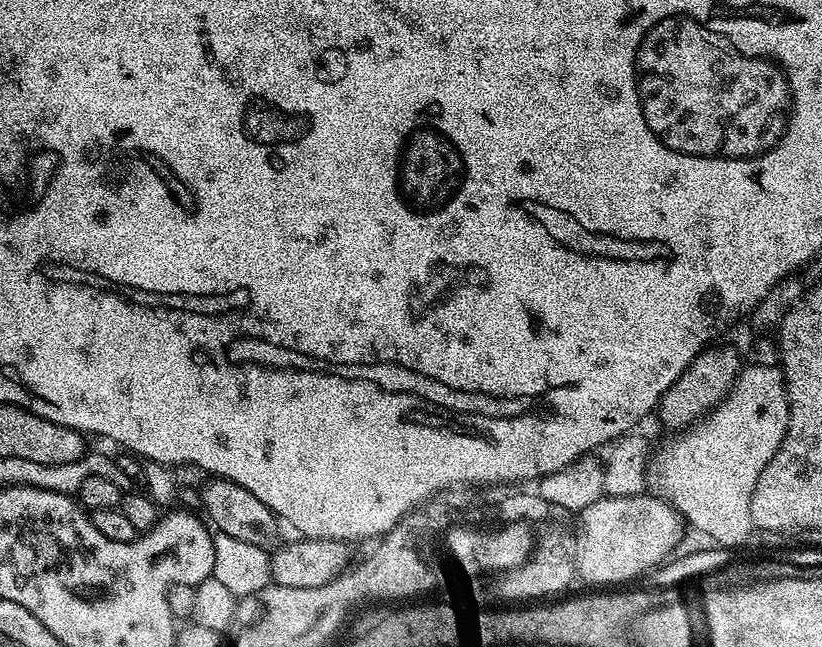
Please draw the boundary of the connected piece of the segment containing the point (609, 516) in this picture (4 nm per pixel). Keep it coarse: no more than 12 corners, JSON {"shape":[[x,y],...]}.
{"shape":[[645,493],[575,520],[579,579],[620,584],[666,562],[686,529]]}

